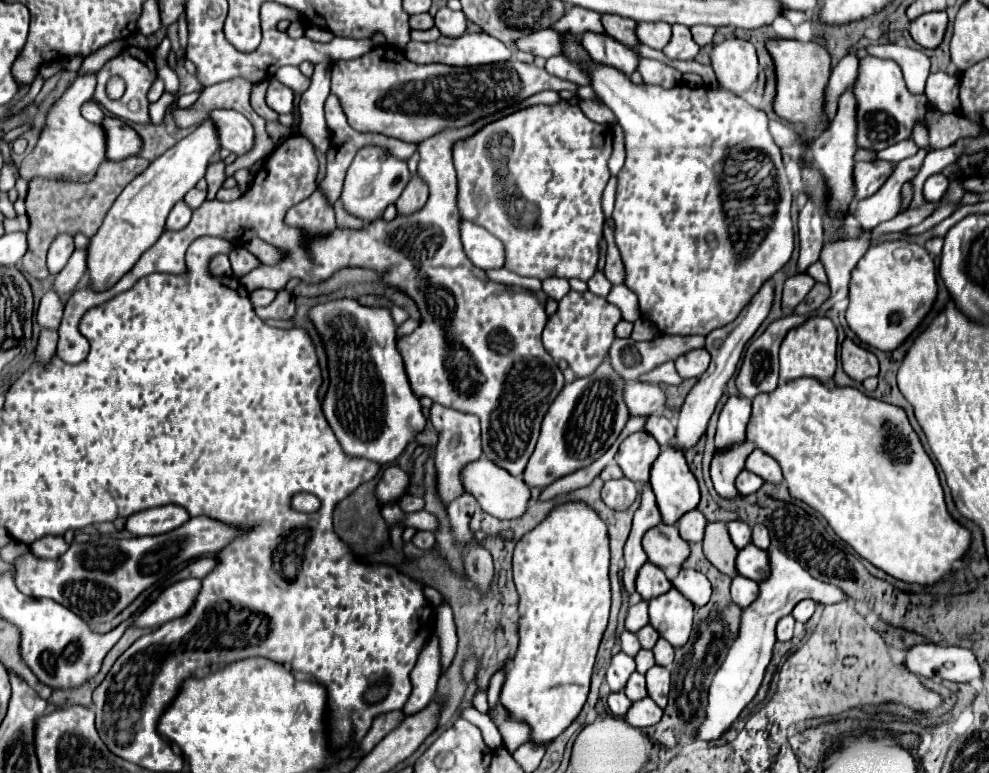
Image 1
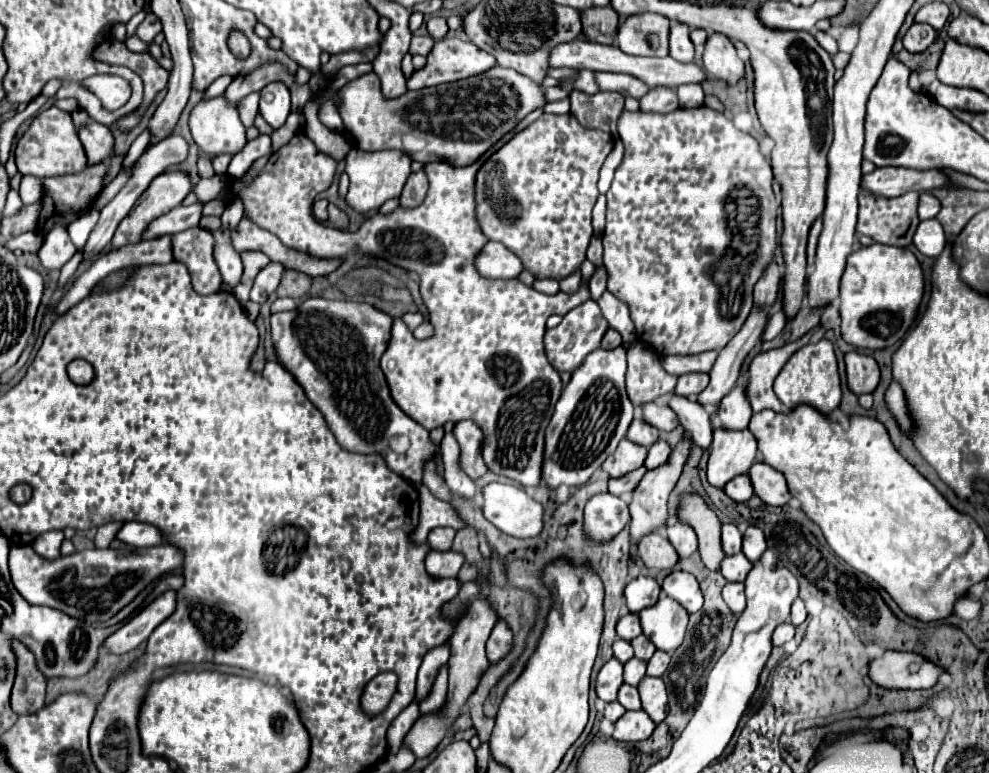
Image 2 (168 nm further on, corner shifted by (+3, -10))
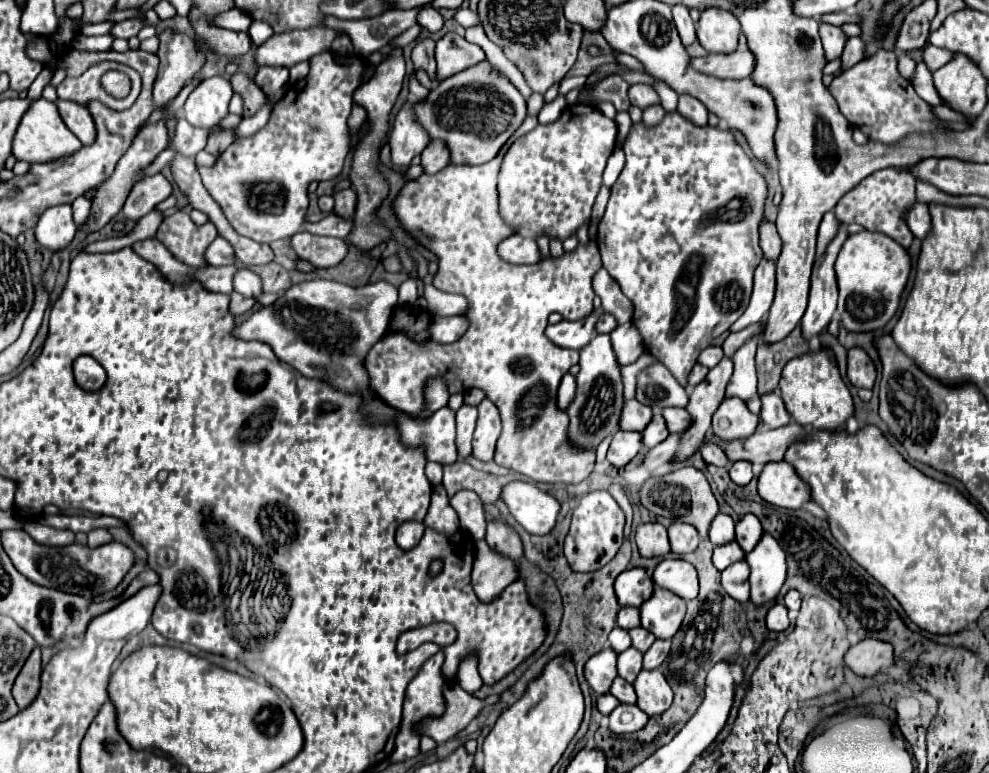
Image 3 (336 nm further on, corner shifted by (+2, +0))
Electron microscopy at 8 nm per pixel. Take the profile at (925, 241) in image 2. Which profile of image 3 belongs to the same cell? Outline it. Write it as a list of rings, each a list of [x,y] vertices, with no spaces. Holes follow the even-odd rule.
[[[916,202],[914,208],[908,212],[906,216],[906,222],[908,222],[908,228],[912,230],[912,234],[920,240],[924,240],[930,230],[932,230],[932,218],[930,218],[930,210],[926,204],[920,204]]]

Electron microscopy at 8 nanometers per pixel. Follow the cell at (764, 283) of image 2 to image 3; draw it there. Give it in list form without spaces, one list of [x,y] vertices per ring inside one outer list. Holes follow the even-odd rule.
[[[766,220],[762,222],[762,228],[760,228],[760,248],[762,248],[766,260],[772,260],[772,262],[778,260],[782,242],[780,242],[780,236],[776,232],[776,226],[766,222]]]

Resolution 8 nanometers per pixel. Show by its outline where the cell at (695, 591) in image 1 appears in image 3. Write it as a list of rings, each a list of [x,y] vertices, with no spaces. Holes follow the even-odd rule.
[[[662,560],[652,576],[654,584],[666,588],[684,600],[692,600],[698,596],[698,576],[696,568],[686,560]]]

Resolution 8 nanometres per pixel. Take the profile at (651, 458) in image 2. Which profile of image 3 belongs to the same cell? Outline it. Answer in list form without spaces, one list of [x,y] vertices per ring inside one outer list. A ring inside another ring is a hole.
[[[656,412],[656,416],[654,416],[654,420],[646,426],[646,430],[642,432],[642,442],[644,442],[644,446],[646,448],[654,448],[656,444],[660,444],[662,440],[666,440],[668,438],[668,428],[666,428],[666,422],[664,422],[664,418]]]

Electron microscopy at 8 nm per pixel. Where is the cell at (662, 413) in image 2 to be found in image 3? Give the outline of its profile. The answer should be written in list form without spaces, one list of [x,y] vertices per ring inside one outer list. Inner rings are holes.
[[[664,408],[662,416],[664,416],[670,432],[682,432],[682,428],[686,428],[686,424],[690,424],[690,416],[684,408]]]

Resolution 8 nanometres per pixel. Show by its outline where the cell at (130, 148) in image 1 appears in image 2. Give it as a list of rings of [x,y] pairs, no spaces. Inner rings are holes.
[[[89,122],[81,128],[77,128],[79,140],[87,154],[87,164],[99,164],[113,154],[113,134],[107,126],[101,126],[97,122]]]

